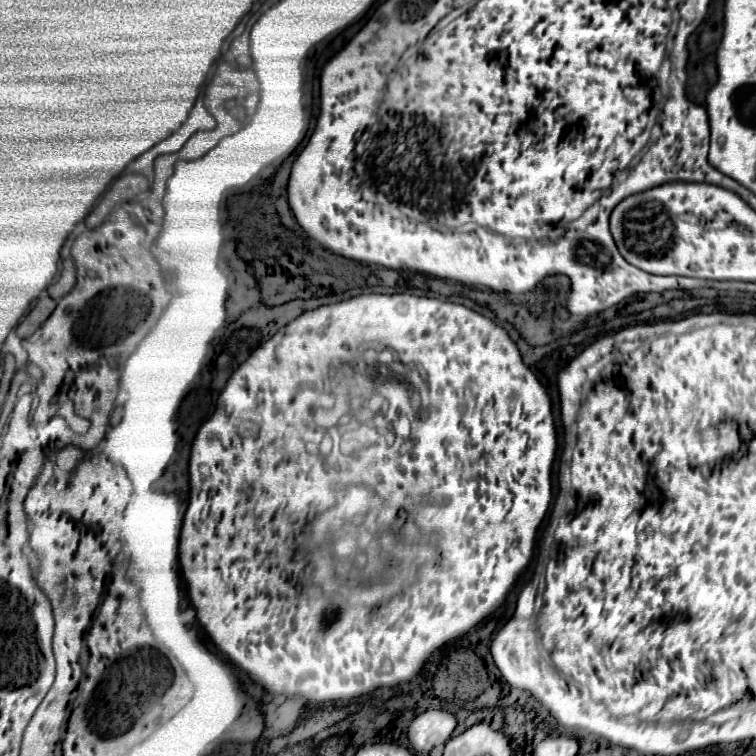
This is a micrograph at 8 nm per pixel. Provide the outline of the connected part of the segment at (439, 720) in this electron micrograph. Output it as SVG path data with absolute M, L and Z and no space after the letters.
M444 710L418 714L408 728L408 742L416 754L428 754L434 746L446 744L456 728L456 718Z

